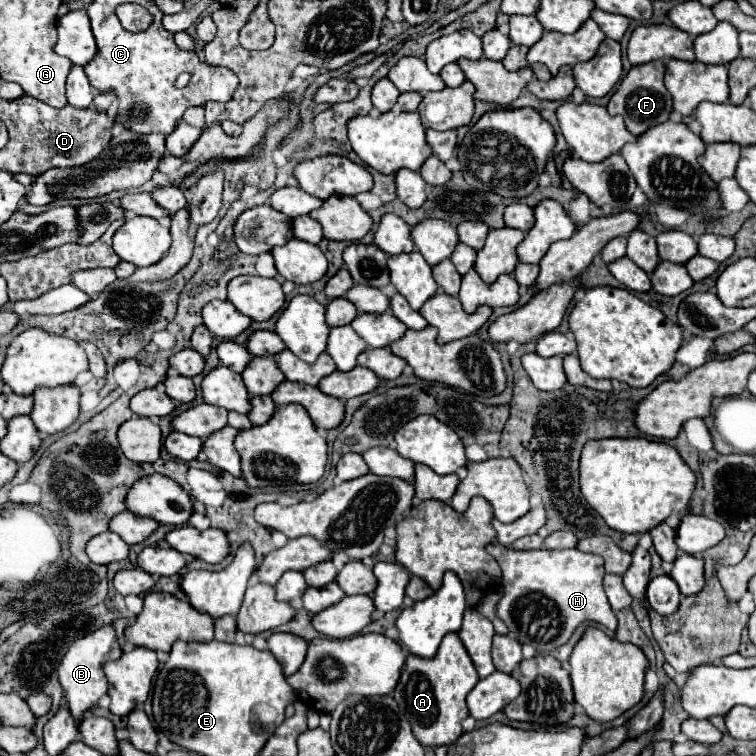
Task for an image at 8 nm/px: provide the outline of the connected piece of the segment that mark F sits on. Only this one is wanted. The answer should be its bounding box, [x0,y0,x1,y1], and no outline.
[608,60,672,136]

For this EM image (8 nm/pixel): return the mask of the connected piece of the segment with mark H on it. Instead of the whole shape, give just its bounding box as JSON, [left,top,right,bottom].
[488,544,618,654]

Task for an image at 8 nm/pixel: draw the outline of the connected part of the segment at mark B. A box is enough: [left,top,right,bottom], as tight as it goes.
[58,626,122,722]

